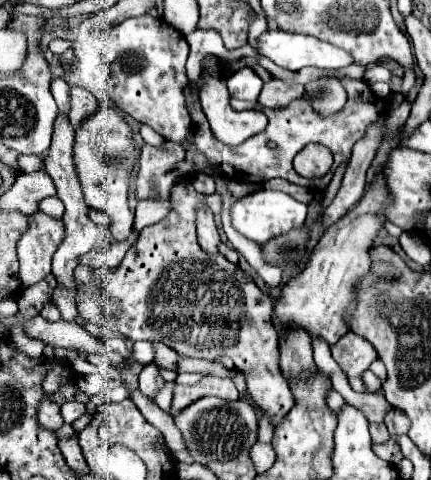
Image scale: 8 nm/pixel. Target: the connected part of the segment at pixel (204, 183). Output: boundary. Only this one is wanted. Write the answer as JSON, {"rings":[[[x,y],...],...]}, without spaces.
{"rings":[[[197,174],[195,180],[193,180],[193,188],[199,190],[201,194],[213,194],[215,190],[215,184],[213,184],[213,178],[211,176],[205,176],[205,174]]]}

